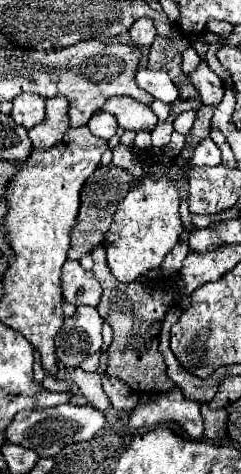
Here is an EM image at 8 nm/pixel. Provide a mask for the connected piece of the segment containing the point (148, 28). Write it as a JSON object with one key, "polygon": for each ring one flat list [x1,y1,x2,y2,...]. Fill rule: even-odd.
{"polygon":[[141,18,141,20,137,20,137,22,131,26,131,30,129,30,129,36,131,36,133,44,139,46,139,48,151,46,155,34,157,34,157,30,155,30,155,22,153,22,151,18]]}

